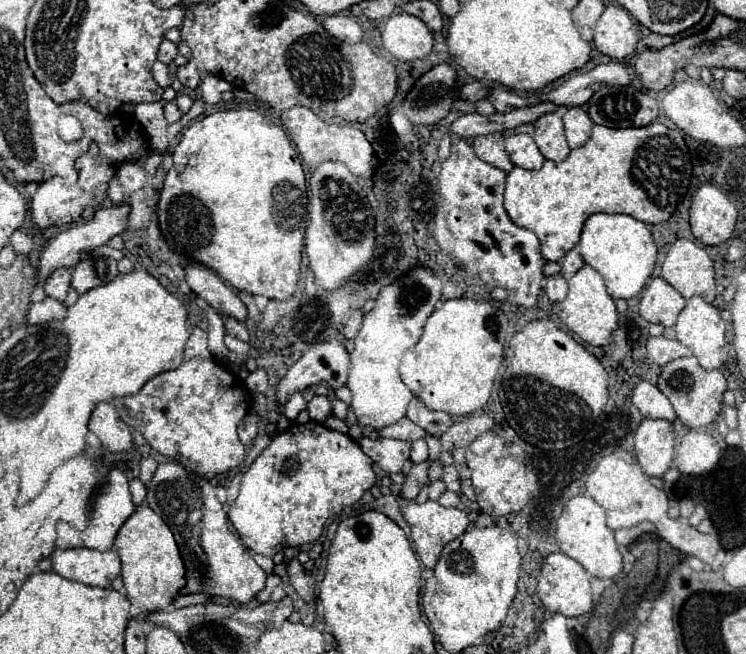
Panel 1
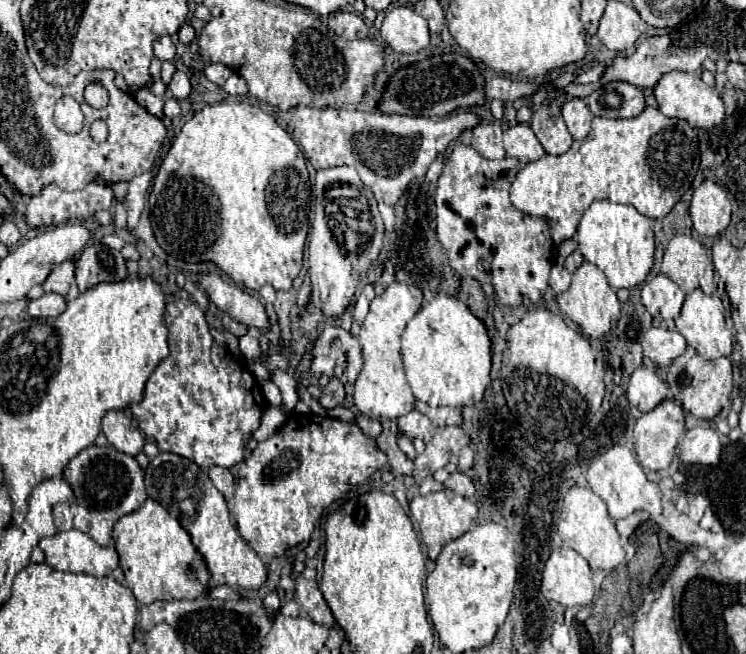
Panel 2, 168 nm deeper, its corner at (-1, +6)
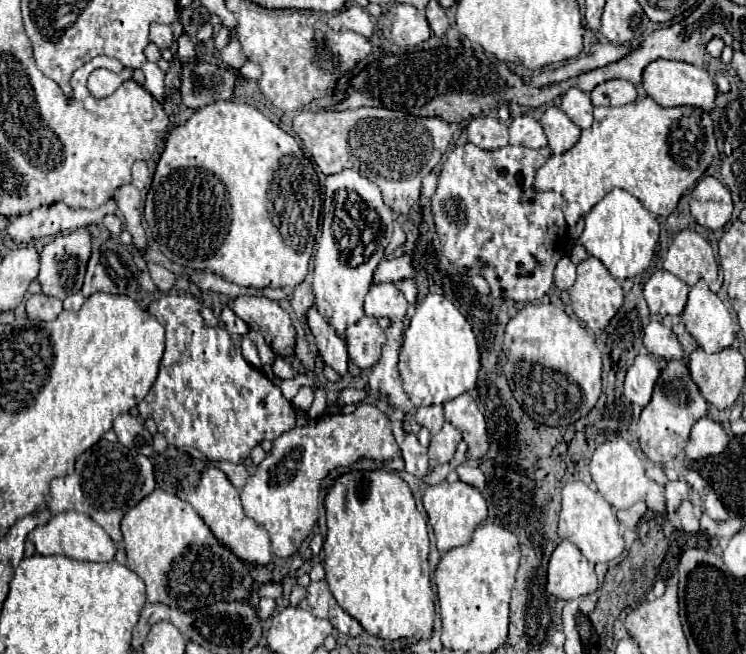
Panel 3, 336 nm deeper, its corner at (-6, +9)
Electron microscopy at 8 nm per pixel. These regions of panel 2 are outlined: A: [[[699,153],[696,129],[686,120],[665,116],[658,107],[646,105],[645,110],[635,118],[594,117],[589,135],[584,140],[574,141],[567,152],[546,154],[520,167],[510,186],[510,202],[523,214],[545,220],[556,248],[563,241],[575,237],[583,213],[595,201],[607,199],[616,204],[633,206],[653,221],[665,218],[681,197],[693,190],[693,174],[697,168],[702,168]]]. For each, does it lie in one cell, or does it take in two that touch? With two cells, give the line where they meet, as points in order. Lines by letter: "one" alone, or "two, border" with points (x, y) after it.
A: one

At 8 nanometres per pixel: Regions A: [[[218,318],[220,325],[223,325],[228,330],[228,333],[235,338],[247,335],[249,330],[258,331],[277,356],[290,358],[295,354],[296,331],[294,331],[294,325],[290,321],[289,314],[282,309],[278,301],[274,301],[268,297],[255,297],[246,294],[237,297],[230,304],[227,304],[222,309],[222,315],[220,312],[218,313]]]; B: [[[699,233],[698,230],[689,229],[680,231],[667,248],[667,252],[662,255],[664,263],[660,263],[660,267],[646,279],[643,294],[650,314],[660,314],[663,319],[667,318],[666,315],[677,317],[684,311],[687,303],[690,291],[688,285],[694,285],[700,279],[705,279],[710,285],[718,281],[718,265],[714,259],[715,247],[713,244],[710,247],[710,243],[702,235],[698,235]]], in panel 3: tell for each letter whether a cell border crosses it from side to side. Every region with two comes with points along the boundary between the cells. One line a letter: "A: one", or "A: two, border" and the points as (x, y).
A: two, border (230, 304), (233, 312), (247, 324), (249, 329)
B: two, border (660, 267), (662, 266), (675, 274), (687, 285)

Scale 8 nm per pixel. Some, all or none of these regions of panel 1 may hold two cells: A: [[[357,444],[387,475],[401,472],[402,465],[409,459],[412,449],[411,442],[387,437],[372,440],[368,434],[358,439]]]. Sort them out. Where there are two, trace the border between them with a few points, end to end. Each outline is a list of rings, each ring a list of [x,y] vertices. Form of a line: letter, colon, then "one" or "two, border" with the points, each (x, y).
A: one

